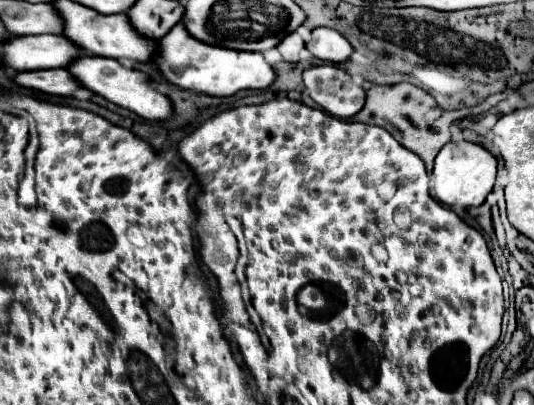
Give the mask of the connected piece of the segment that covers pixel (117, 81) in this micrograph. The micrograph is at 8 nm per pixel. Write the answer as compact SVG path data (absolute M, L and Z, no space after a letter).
M81 55L81 57L77 57L75 61L71 61L65 69L67 69L67 71L71 73L71 77L73 77L77 83L81 83L85 89L89 89L89 91L93 91L93 93L105 97L107 101L111 101L111 103L115 103L115 105L121 105L121 107L125 107L125 109L129 109L129 111L133 111L133 113L137 113L137 115L141 115L141 117L145 117L145 119L149 119L149 121L161 121L161 119L171 117L171 113L173 113L169 99L167 99L163 93L151 89L151 87L149 87L149 81L147 81L147 77L145 77L143 73L123 69L115 59Z

